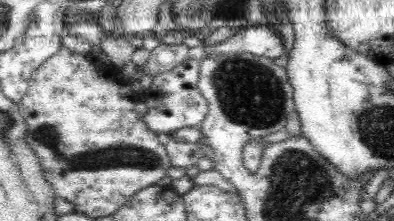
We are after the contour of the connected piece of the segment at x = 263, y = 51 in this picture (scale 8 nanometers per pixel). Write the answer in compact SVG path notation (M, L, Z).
M251 25L244 28L244 32L234 34L224 44L206 48L207 56L212 54L236 54L246 52L261 58L277 59L285 56L286 48L283 38L271 26Z

